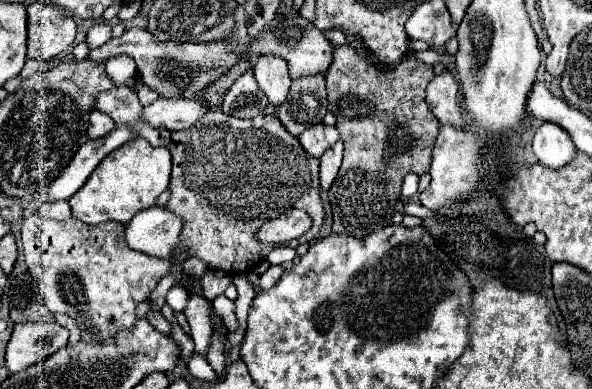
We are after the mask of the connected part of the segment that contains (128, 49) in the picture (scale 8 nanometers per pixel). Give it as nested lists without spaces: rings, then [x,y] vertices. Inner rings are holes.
[[[129,28],[121,38],[111,38],[107,44],[89,50],[91,62],[107,62],[115,56],[127,54],[137,62],[137,70],[141,80],[153,88],[159,96],[199,96],[203,88],[207,88],[213,80],[217,80],[223,72],[227,72],[233,64],[241,60],[241,52],[225,52],[221,44],[177,44],[177,42],[161,42],[151,32],[143,28]]]

